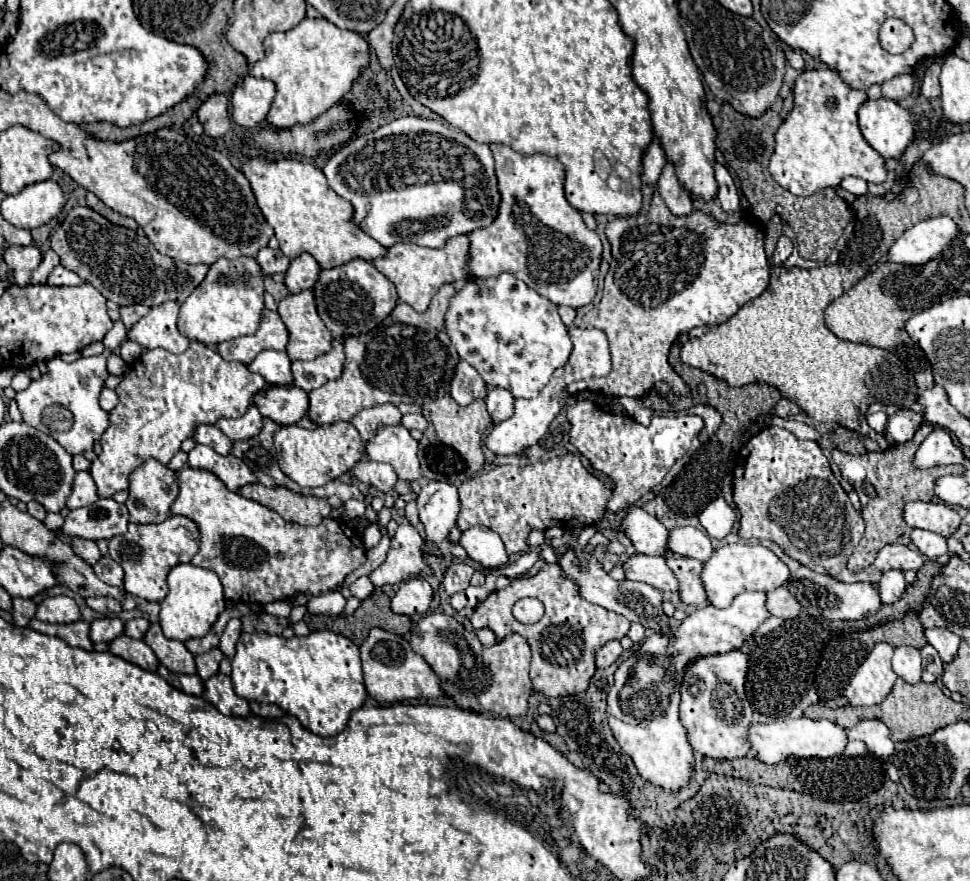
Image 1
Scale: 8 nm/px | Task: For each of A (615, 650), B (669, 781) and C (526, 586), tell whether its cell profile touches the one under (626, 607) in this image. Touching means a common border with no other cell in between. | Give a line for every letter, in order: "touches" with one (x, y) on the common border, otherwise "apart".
A: apart
B: touches (663, 632)
C: touches (596, 603)

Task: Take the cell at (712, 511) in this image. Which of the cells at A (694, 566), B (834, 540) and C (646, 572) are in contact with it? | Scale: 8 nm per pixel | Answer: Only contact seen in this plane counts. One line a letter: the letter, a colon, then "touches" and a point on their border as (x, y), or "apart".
A: apart
B: touches (735, 509)
C: apart

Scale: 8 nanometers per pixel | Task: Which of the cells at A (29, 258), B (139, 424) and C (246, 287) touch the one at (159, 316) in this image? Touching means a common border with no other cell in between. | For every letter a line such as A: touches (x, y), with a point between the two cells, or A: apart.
A: apart
B: touches (167, 350)
C: touches (177, 326)

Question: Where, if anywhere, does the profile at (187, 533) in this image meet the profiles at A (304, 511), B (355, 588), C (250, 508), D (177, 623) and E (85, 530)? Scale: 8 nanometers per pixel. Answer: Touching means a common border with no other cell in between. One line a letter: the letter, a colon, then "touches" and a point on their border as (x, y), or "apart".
A: apart
B: apart
C: touches (196, 526)
D: touches (166, 577)
E: touches (122, 533)

